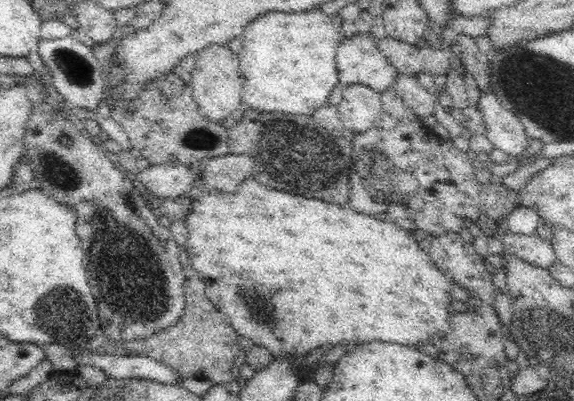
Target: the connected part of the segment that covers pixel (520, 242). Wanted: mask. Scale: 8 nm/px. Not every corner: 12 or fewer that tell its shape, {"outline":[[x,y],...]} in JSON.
{"outline":[[505,233],[504,254],[547,269],[557,260],[538,234]]}

